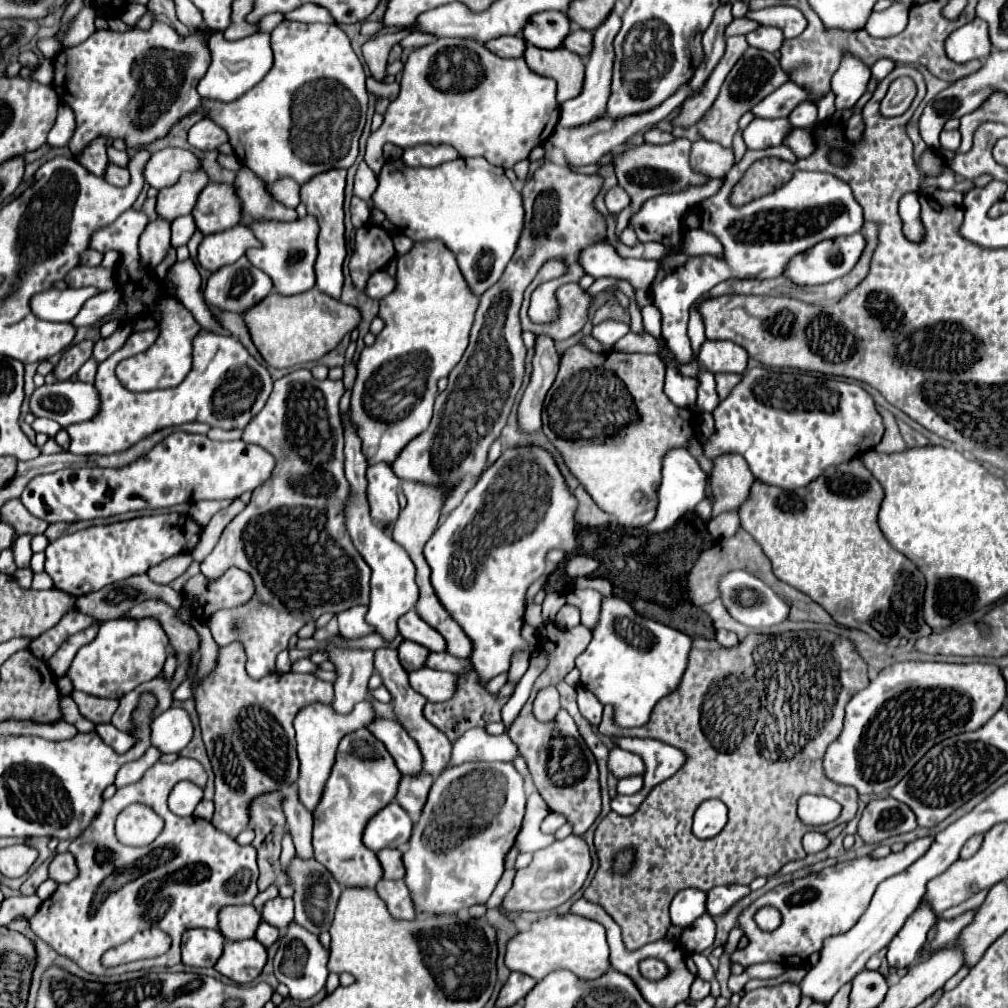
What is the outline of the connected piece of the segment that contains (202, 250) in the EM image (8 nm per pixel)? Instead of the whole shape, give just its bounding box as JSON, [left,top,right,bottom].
[198,224,260,272]

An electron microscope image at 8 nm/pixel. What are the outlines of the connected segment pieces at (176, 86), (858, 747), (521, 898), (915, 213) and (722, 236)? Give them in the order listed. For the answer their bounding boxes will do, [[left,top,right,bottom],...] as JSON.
[[54,20,210,154],[824,662,1006,794],[502,836,592,912],[898,194,923,233],[628,146,862,364]]

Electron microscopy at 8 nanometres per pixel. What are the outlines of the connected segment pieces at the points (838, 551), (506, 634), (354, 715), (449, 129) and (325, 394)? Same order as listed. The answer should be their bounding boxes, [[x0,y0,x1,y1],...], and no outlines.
[[738,454,932,642],[424,448,578,684],[294,700,374,810],[364,38,558,176],[200,368,370,678]]

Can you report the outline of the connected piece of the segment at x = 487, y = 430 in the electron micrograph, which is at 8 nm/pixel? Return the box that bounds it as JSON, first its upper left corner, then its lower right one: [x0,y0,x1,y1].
[392,162,606,498]

